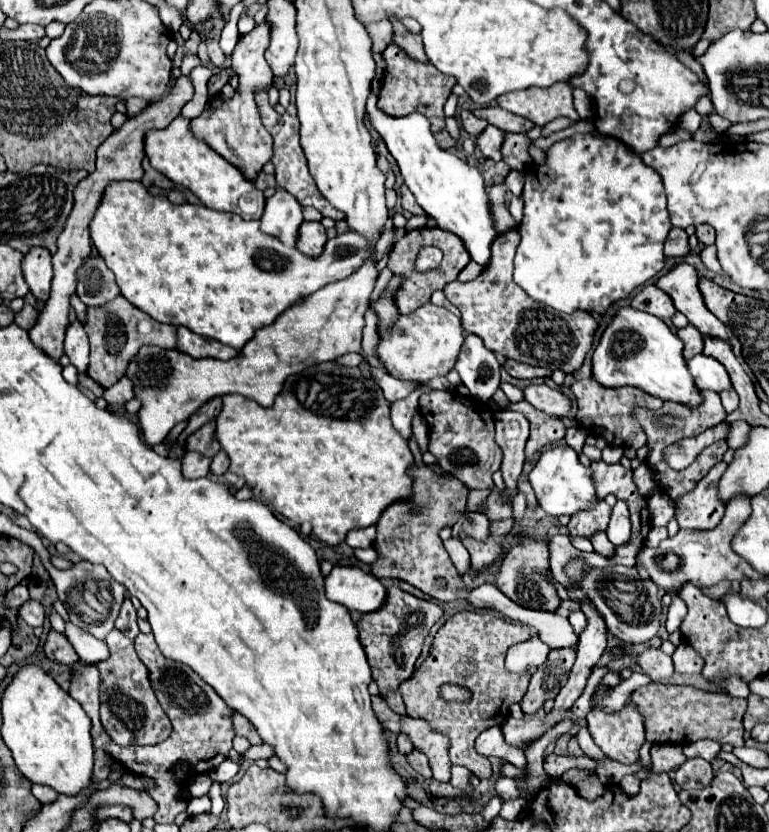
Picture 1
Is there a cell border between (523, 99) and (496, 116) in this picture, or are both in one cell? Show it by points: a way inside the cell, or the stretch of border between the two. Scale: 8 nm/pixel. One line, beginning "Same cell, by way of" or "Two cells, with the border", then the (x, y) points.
Two cells, with the border (498, 106), (511, 113), (515, 113), (515, 115), (530, 119), (536, 126)

